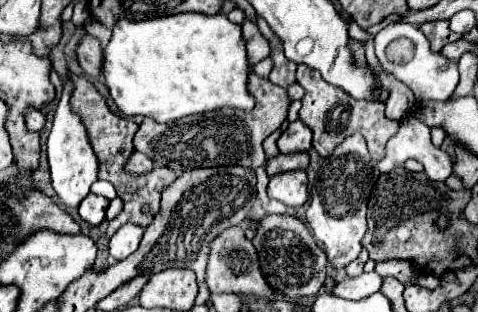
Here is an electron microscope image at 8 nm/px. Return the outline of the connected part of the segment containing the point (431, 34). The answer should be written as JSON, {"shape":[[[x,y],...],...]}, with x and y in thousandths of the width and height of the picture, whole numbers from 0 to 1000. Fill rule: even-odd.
{"shape":[[[889,71],[877,83],[877,96],[893,115],[893,128],[902,135],[902,160],[910,160],[910,167],[923,167],[923,154],[931,141],[964,122],[939,96],[939,71]]]}

